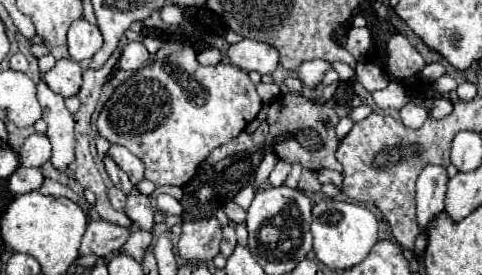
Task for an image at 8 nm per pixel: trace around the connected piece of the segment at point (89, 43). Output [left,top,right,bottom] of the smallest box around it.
[68,20,104,60]

